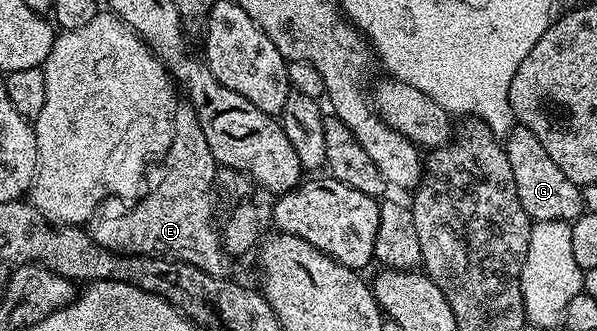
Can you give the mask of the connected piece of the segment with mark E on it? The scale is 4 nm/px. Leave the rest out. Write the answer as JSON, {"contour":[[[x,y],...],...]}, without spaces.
{"contour":[[[179,103],[174,109],[174,137],[164,160],[170,163],[170,169],[159,178],[158,185],[135,208],[130,208],[119,216],[95,215],[88,224],[90,237],[97,244],[103,244],[108,250],[121,252],[124,256],[173,258],[206,272],[214,272],[222,256],[224,257],[220,228],[217,223],[214,225],[214,204],[210,201],[210,192],[212,196],[216,188],[216,165],[212,150],[208,150],[208,142],[204,142],[204,130],[200,130],[200,122],[189,103]]]}

